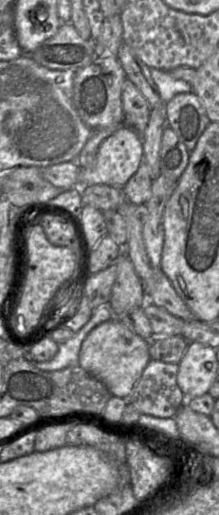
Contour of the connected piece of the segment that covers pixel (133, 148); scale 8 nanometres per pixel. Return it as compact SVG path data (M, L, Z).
M121 125L101 143L92 166L80 168L77 186L102 184L123 188L142 162L142 135Z

